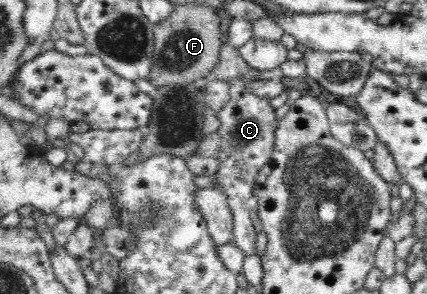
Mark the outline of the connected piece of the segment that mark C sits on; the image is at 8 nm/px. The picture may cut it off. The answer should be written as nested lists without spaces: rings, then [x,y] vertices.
[[[237,77],[230,83],[229,101],[215,112],[218,126],[214,133],[202,139],[197,145],[197,152],[201,156],[208,156],[219,160],[219,171],[214,174],[214,187],[225,194],[227,204],[233,216],[233,243],[245,255],[259,255],[255,248],[257,233],[251,222],[251,209],[254,208],[253,185],[261,167],[268,163],[273,152],[273,143],[276,143],[276,130],[278,127],[275,109],[269,104],[267,98],[257,97],[248,92],[248,77]]]

